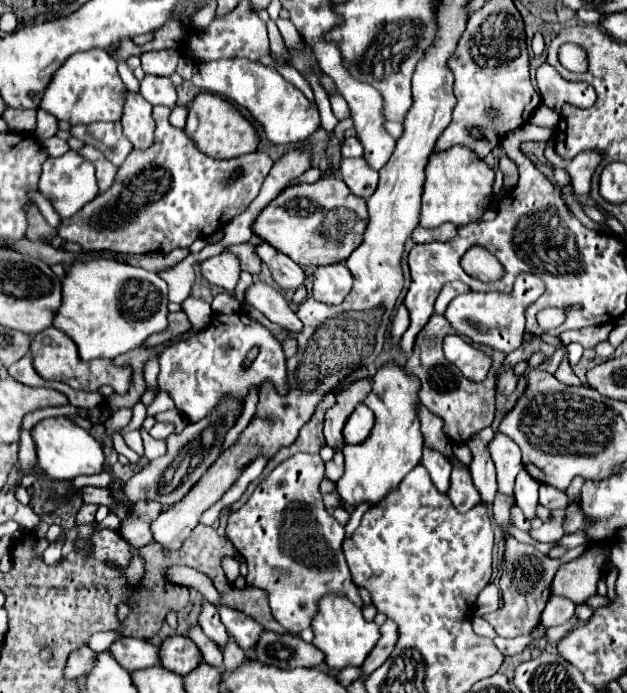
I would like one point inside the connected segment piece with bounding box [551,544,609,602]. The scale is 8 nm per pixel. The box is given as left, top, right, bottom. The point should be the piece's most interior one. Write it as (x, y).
(577, 579)

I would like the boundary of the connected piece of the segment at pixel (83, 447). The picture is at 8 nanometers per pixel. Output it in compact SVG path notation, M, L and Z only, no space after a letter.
M65 416L45 418L31 428L31 436L37 450L37 466L43 472L43 476L51 480L73 480L81 474L103 472L103 452L99 442L73 420Z

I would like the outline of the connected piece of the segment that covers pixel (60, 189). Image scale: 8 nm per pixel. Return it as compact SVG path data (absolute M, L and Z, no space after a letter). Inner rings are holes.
M69 150L67 154L63 154L59 158L49 158L43 164L43 172L39 178L39 192L47 200L51 200L53 208L61 214L61 218L71 218L99 194L95 166L75 150Z

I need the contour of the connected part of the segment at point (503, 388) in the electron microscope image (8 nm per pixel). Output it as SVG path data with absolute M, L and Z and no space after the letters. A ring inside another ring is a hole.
M503 370L497 378L497 392L503 392L503 394L511 394L515 390L519 382L519 376L513 372L513 370Z

